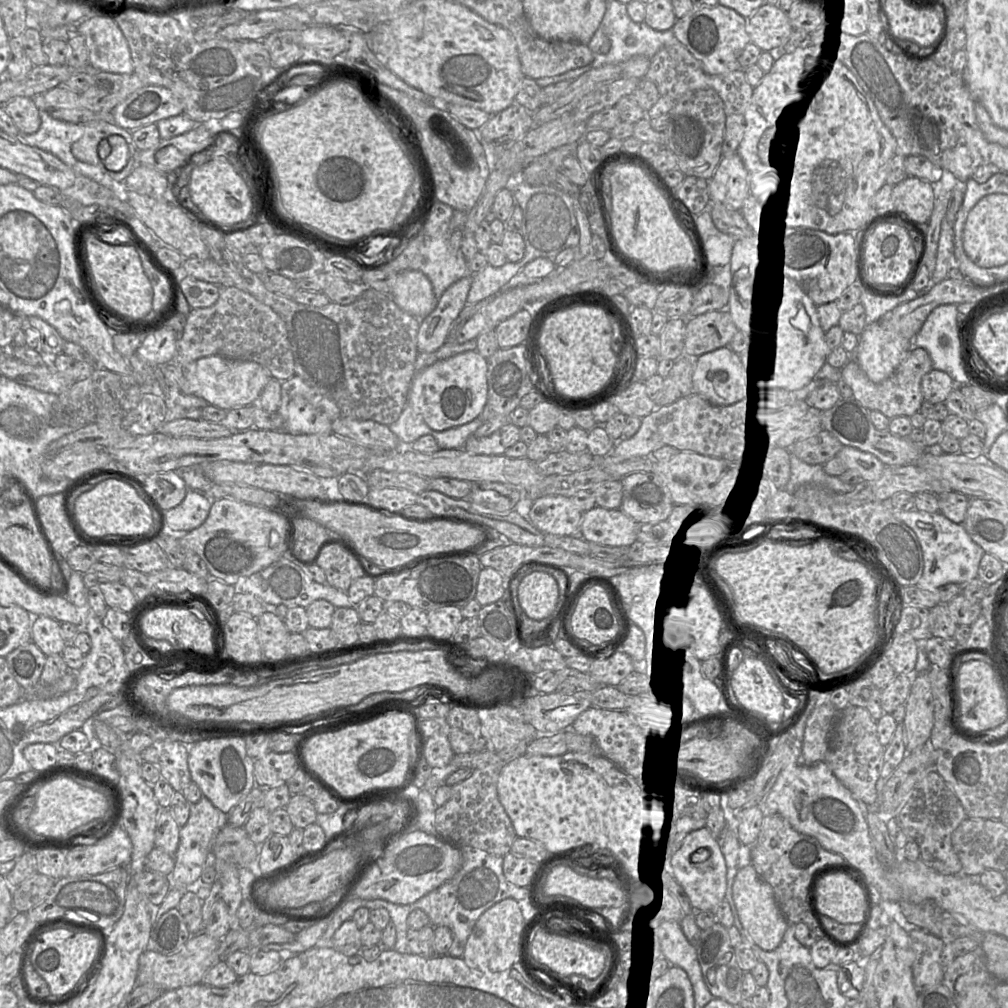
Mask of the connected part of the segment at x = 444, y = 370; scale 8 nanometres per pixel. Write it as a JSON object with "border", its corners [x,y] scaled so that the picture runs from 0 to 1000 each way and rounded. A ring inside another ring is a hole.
{"border":[[[466,347],[436,357],[413,369],[405,391],[405,400],[431,428],[462,421],[479,407],[484,394],[484,357]]]}

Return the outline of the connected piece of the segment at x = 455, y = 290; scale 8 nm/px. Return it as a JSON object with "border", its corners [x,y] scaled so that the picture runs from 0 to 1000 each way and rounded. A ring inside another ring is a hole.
{"border":[[[461,274],[444,285],[431,308],[418,317],[414,331],[416,350],[431,349],[442,340],[450,318],[463,302],[467,281],[468,275]]]}

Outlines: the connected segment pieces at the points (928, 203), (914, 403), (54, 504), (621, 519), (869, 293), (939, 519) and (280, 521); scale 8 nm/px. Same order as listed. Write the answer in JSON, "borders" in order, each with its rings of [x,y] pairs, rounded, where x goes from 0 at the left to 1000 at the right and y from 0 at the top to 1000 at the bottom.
{"borders":[[[[900,176],[887,187],[888,205],[911,220],[921,220],[927,207],[926,183]]],[[[905,344],[889,368],[874,380],[865,379],[853,365],[849,356],[844,356],[834,368],[834,382],[842,385],[844,393],[863,408],[872,408],[882,416],[890,413],[904,414],[914,404],[917,394],[914,389],[915,375],[926,366],[919,347]]],[[[62,489],[44,491],[37,493],[37,515],[43,523],[54,547],[59,551],[59,559],[65,572],[68,572],[71,564],[66,559],[67,550],[77,541],[88,538],[85,528],[78,521],[72,506],[71,489],[63,491]]],[[[591,501],[578,509],[575,532],[583,538],[600,542],[622,542],[631,537],[631,518],[617,508],[615,504],[602,505]]],[[[858,283],[852,302],[858,307],[859,320],[862,322],[872,319],[878,312],[892,303],[908,297],[912,292],[904,287],[896,294],[881,294]]],[[[886,507],[887,512],[906,526],[914,541],[917,565],[912,583],[929,586],[941,578],[959,579],[970,572],[972,557],[977,550],[960,531],[954,520],[948,520],[933,508]]],[[[220,494],[210,497],[206,513],[199,522],[183,531],[163,529],[155,538],[171,559],[171,563],[182,563],[183,543],[194,549],[202,557],[209,571],[226,580],[233,580],[237,574],[265,563],[283,549],[284,521],[282,514],[272,506]]]]}

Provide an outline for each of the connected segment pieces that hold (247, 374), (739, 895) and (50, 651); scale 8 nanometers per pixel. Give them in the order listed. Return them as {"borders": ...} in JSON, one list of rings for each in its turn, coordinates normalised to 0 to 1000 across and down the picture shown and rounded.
{"borders":[[[[220,353],[201,354],[182,365],[179,389],[201,395],[207,402],[222,407],[253,402],[269,372],[253,359],[236,358]]],[[[746,858],[735,861],[729,868],[726,877],[726,891],[734,916],[746,934],[757,942],[770,941],[784,917],[769,895],[766,880],[753,870]]],[[[34,612],[31,637],[47,652],[61,649],[67,639],[61,629],[60,620],[60,617],[53,613]]]]}

